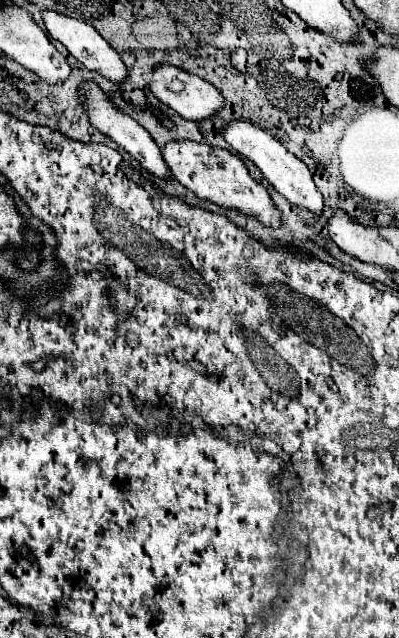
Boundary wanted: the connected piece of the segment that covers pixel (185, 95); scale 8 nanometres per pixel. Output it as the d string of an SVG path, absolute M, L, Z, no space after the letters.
M159 65L151 77L151 91L155 97L159 97L167 107L171 107L173 111L177 111L183 119L189 121L203 121L209 119L213 115L217 115L223 107L225 107L225 99L223 95L217 91L215 85L211 85L209 81L185 73L173 65Z

